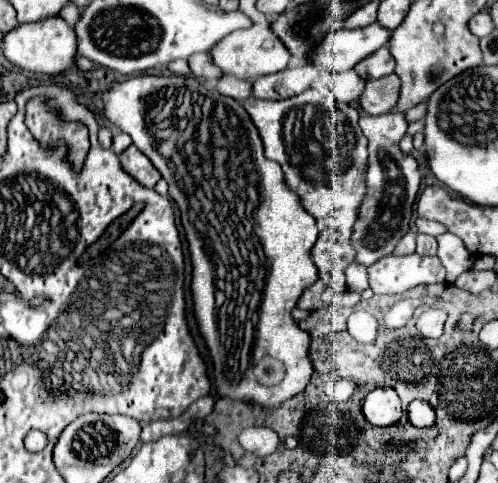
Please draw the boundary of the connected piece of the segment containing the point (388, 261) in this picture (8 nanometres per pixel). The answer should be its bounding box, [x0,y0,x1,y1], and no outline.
[368,256,418,294]

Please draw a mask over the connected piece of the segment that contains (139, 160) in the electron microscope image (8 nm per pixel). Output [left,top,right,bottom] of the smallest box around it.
[120,144,162,188]

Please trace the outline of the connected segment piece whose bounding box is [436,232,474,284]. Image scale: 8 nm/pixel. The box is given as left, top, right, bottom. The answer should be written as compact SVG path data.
M444 232L444 234L436 236L436 240L438 240L438 258L448 272L446 280L452 284L462 272L472 268L474 258L464 248L462 240L458 236L454 236L452 232Z

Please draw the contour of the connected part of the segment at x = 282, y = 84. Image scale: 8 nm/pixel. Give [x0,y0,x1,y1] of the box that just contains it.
[254,68,308,100]

